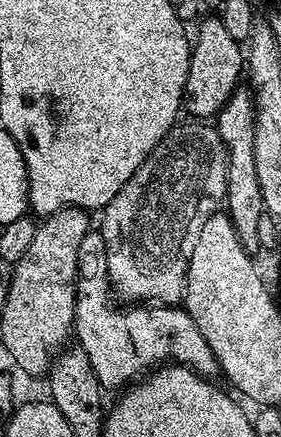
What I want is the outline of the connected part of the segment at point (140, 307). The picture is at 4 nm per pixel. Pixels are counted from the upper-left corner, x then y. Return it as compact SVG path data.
M98 232L86 234L80 243L73 337L88 352L94 375L106 392L121 391L163 364L186 366L203 376L219 373L218 361L212 348L208 348L208 340L200 336L196 320L192 320L186 309L174 304L119 304L116 301L108 276L106 245Z

